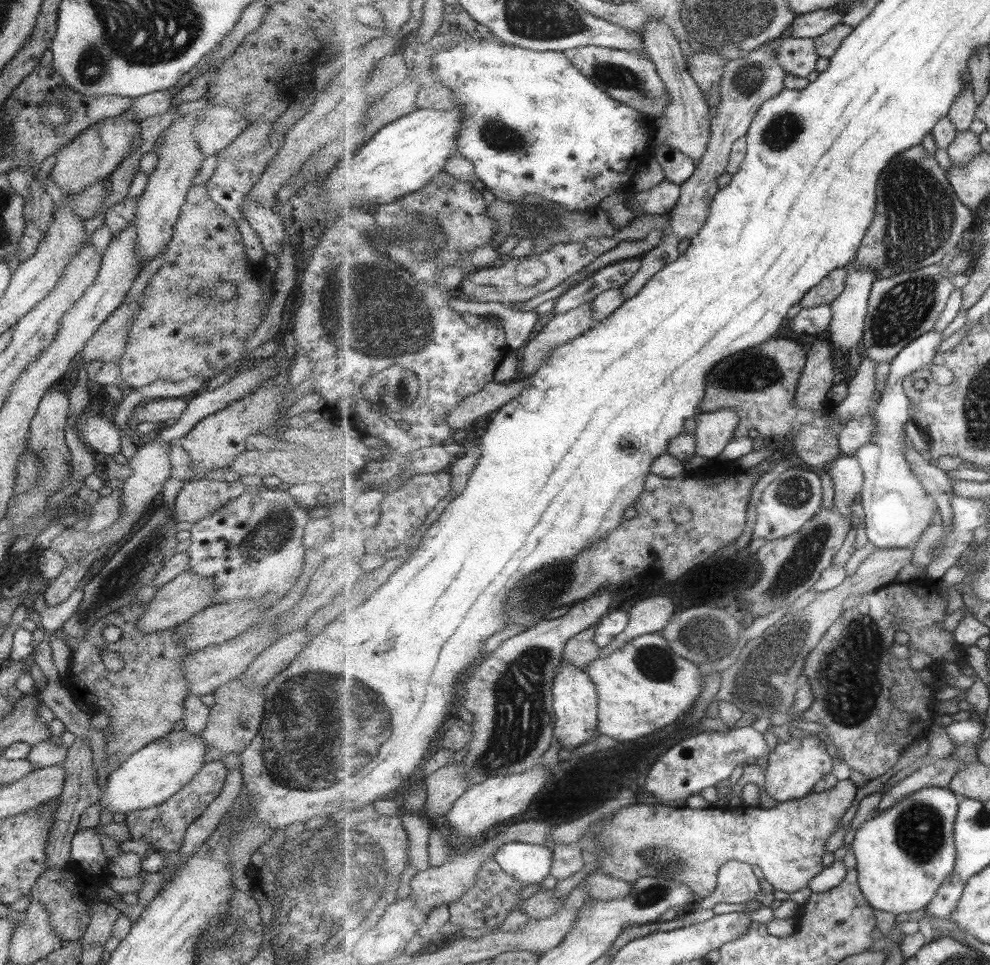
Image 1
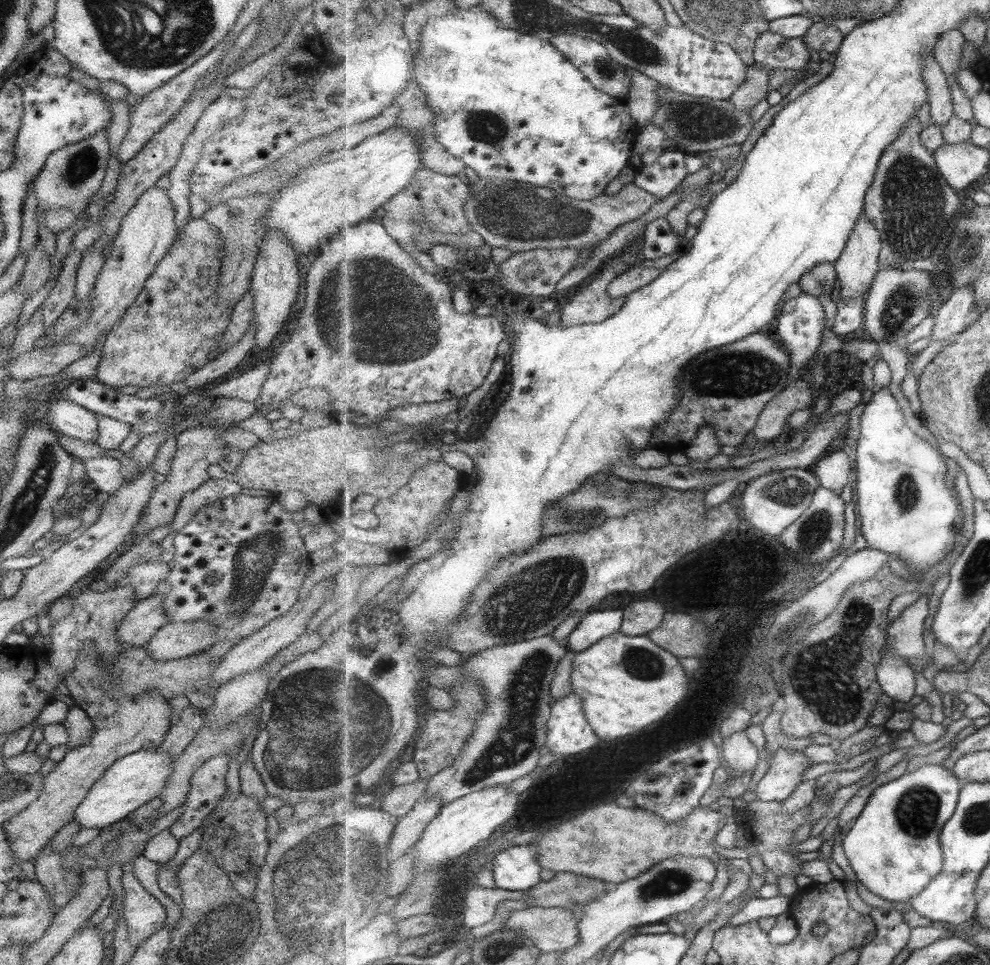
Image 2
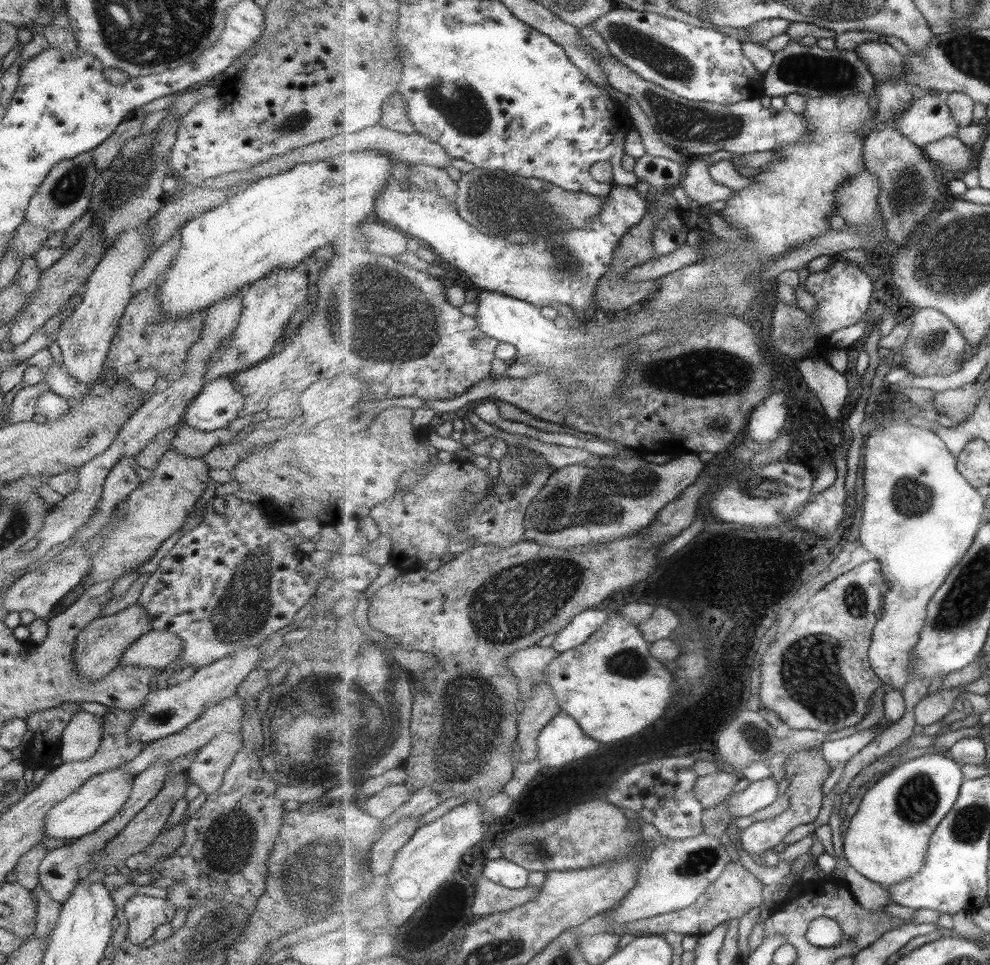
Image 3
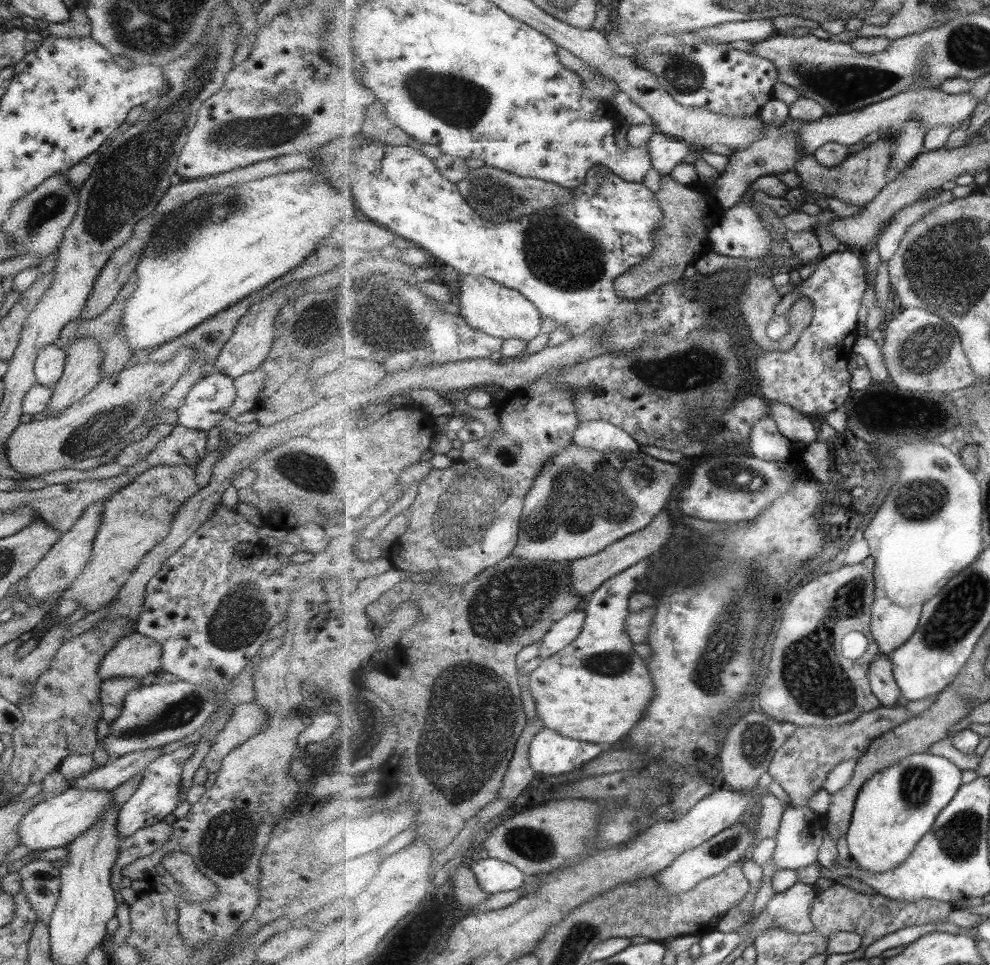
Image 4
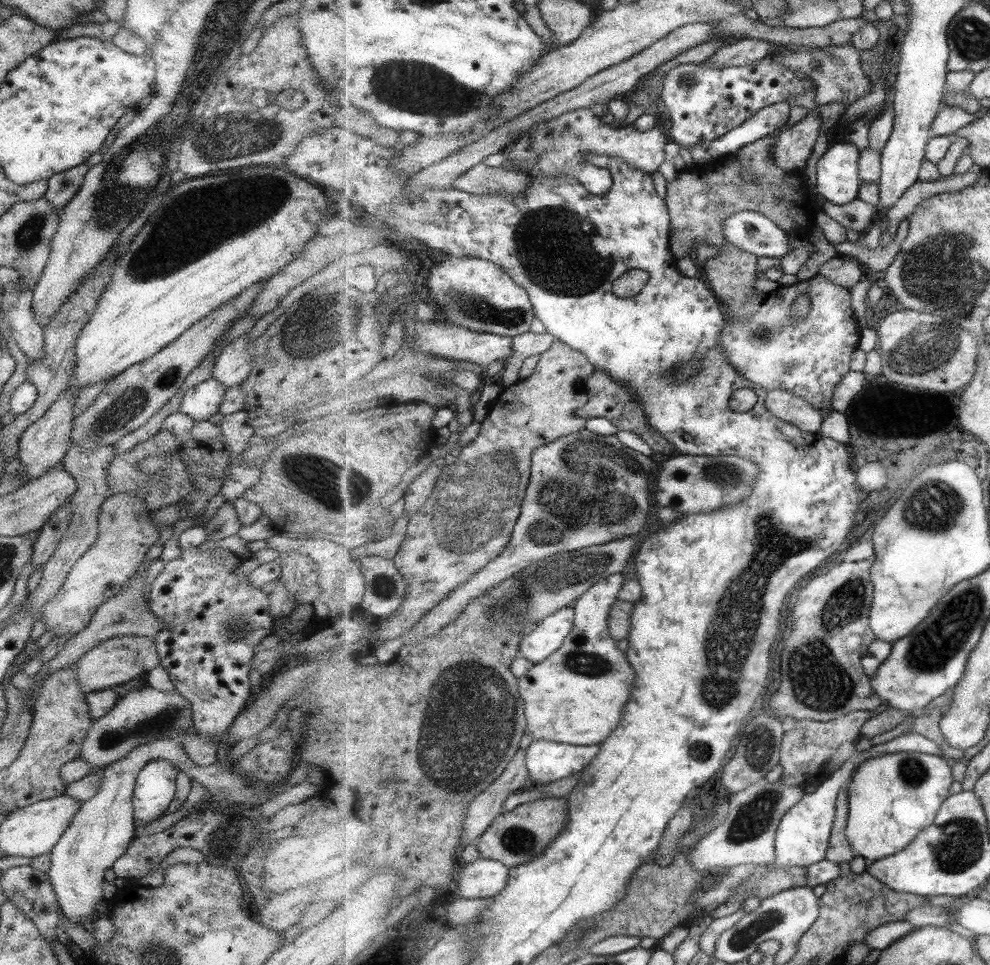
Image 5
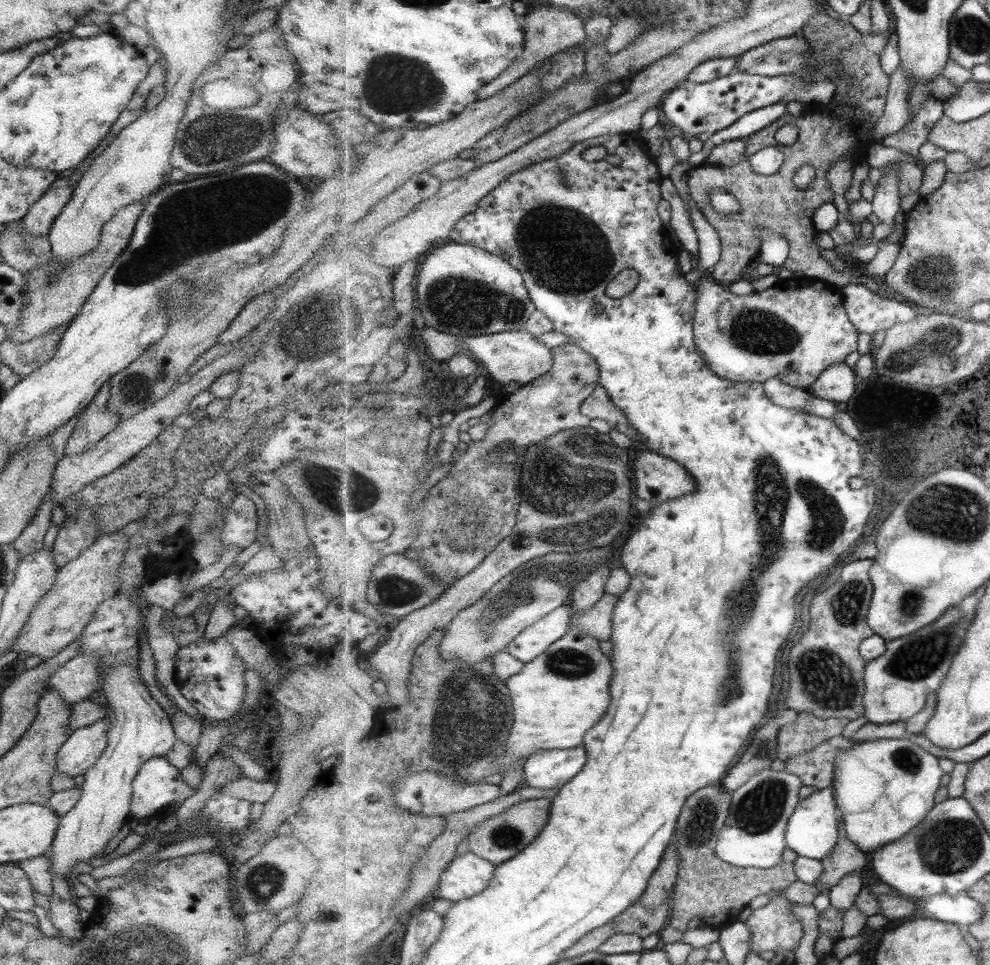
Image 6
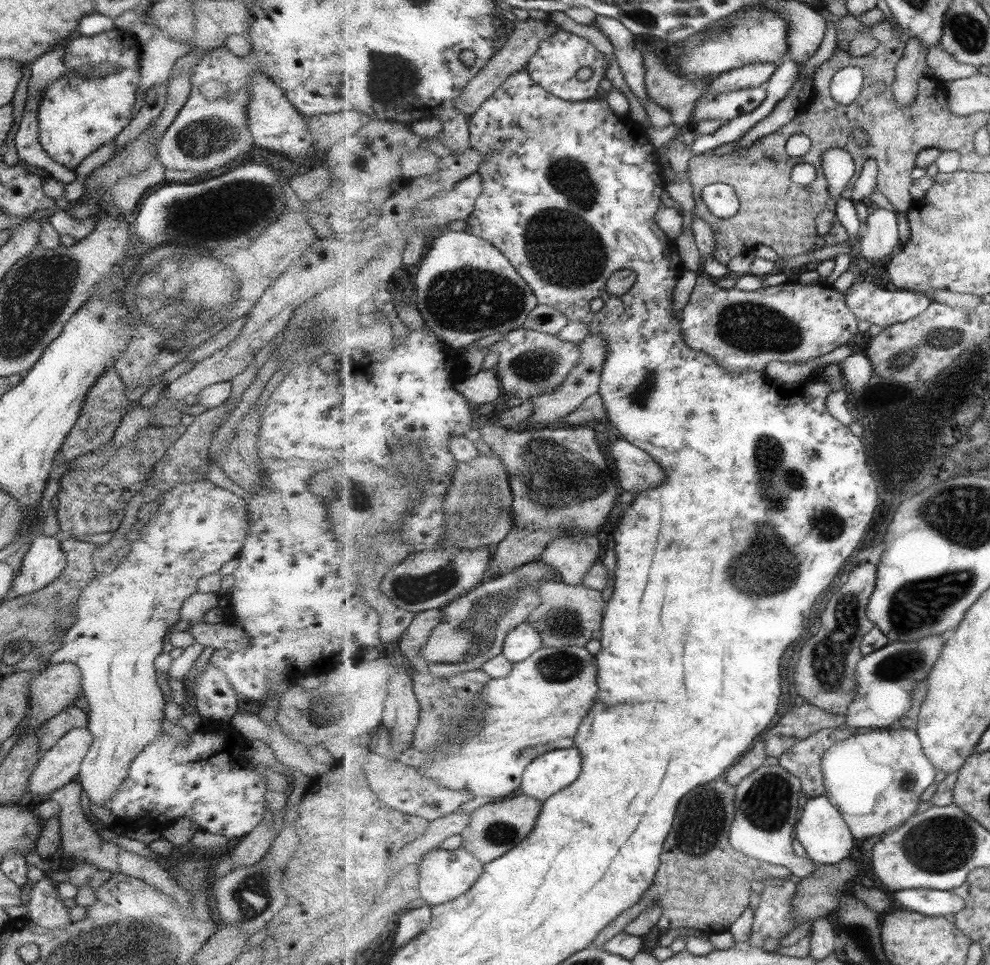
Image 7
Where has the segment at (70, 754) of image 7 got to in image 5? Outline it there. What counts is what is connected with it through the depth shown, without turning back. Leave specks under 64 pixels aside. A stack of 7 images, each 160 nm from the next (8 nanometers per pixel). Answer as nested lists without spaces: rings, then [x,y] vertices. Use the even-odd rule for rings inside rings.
[[[148,686],[133,689],[119,698],[105,716],[91,722],[91,728],[80,746],[79,759],[85,759],[92,769],[101,770],[130,754],[132,748],[136,746],[147,744],[158,738],[175,738],[178,732],[191,728],[192,717],[189,702],[176,691],[159,692]]]

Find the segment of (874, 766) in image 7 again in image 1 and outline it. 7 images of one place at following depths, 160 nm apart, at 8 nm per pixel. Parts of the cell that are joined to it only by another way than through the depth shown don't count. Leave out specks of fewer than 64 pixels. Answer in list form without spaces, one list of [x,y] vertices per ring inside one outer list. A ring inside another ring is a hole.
[[[947,787],[923,788],[906,796],[893,808],[873,816],[852,833],[850,842],[857,859],[856,869],[860,872],[860,887],[874,909],[885,910],[896,917],[925,910],[936,898],[937,891],[956,868],[956,822],[960,801],[961,797]]]

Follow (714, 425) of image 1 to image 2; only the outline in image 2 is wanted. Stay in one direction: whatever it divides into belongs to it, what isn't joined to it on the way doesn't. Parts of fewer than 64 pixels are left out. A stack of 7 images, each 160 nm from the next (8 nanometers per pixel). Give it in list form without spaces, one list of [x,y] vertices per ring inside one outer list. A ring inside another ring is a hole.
[[[705,425],[698,431],[695,440],[684,452],[689,459],[689,465],[699,470],[707,469],[707,462],[721,453],[721,444],[713,425]]]

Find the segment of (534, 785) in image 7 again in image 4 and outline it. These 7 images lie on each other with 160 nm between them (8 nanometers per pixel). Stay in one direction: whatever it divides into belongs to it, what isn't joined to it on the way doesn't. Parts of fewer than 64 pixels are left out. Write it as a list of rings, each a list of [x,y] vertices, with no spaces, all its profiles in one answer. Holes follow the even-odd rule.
[[[544,728],[531,745],[530,761],[537,773],[563,774],[585,766],[585,762],[597,758],[601,750],[601,744],[577,740],[555,729]]]

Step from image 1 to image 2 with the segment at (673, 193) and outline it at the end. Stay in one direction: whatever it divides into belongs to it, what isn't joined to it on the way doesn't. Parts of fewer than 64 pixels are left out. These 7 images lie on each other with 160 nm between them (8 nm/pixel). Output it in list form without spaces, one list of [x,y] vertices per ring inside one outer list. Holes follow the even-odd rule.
[[[478,178],[470,189],[471,199],[467,201],[465,214],[473,223],[472,230],[481,235],[485,244],[507,249],[513,255],[542,248],[594,248],[611,237],[619,226],[644,218],[659,202],[657,196],[642,190],[634,182],[624,186],[615,196],[603,194],[593,200],[575,200],[551,188],[499,179],[485,181]]]

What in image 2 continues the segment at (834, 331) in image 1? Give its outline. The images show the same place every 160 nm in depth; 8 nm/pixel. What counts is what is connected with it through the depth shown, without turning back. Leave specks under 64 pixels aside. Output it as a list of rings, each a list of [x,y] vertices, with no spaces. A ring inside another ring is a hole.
[[[863,212],[863,215],[859,216],[855,231],[851,233],[848,248],[845,249],[842,257],[834,263],[845,303],[849,303],[851,299],[857,299],[857,297],[866,297],[871,291],[873,281],[881,269],[880,252],[882,248],[883,243],[881,243],[879,231],[875,229],[875,225],[867,219],[867,215]]]

